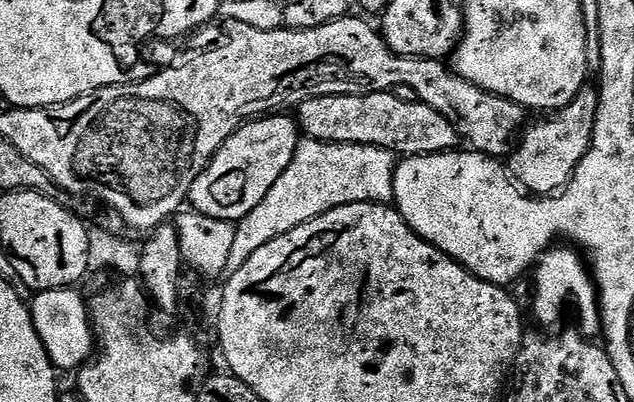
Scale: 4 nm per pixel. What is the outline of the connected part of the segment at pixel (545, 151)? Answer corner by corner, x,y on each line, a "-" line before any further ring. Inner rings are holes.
588,84
565,109
544,117
547,118
544,122
533,122
522,131
510,155
509,170
524,191
535,196
554,196
566,187
591,147
600,101
598,89

